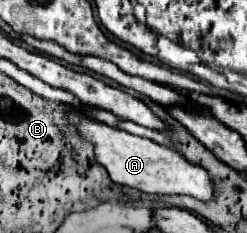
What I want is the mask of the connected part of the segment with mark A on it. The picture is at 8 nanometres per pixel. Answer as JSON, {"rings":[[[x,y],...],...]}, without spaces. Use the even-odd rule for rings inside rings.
{"rings":[[[70,116],[70,122],[80,130],[80,134],[94,144],[96,160],[108,170],[112,182],[138,188],[148,194],[188,194],[202,202],[214,200],[214,186],[208,172],[200,166],[192,166],[172,148],[162,148],[152,140],[134,136],[130,132],[110,128],[106,124],[82,120],[78,116]]]}

